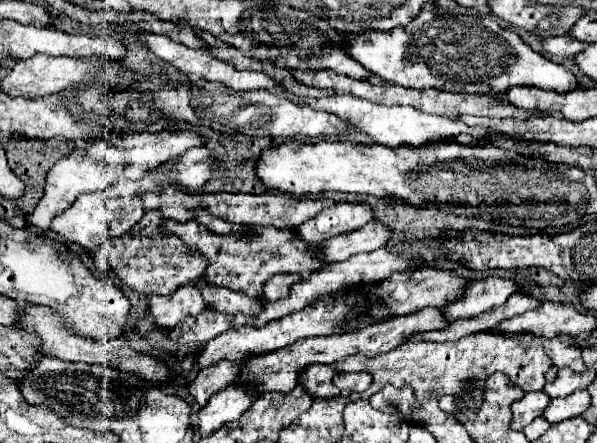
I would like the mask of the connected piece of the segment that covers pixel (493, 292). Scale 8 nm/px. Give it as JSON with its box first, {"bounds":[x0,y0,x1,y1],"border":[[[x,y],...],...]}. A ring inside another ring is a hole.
{"bounds":[445,277,521,319],"border":[[[485,277],[471,283],[467,295],[459,303],[451,303],[445,307],[449,319],[459,319],[459,311],[463,311],[465,317],[475,317],[491,307],[503,305],[515,291],[521,289],[521,283],[513,279],[501,279],[501,277]]]}

